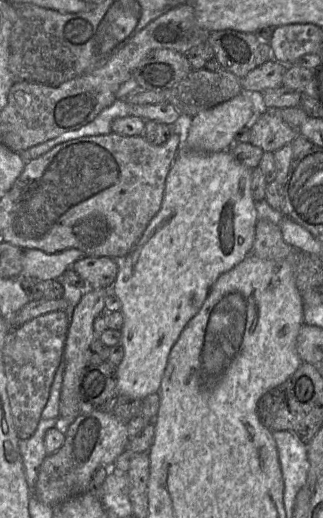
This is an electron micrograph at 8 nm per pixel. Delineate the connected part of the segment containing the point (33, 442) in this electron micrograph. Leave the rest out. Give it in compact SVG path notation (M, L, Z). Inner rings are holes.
M59 417L40 419L34 434L30 438L19 438L24 472L30 490L33 490L36 486L39 467L47 456L44 445L45 434L49 429L56 427L59 420Z

